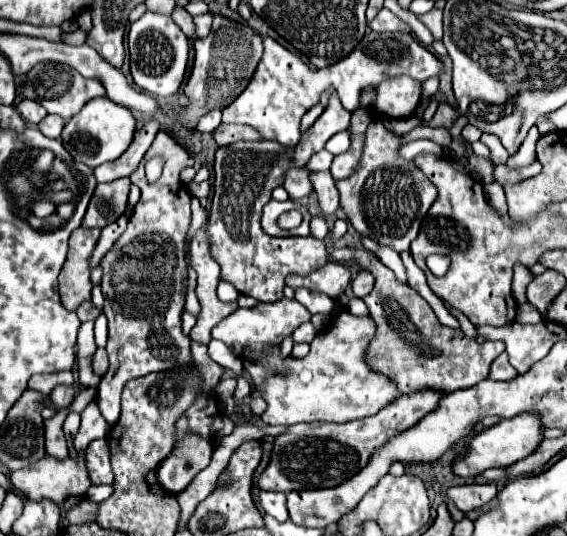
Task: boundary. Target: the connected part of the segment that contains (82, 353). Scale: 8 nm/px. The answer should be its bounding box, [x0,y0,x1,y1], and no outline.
[76,321,97,361]

